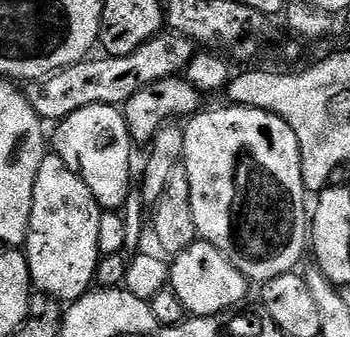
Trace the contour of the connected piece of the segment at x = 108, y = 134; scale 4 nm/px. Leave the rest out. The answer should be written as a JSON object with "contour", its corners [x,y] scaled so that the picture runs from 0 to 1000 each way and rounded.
{"contour":[[[269,309],[243,315],[183,356],[154,371],[157,415],[151,404],[151,451],[186,481],[186,493],[214,501],[226,525],[266,564],[266,588],[277,588],[286,620],[340,623],[360,605],[366,585],[380,576],[380,534],[374,546],[374,439],[380,418],[363,383],[363,347],[326,309]]]}

